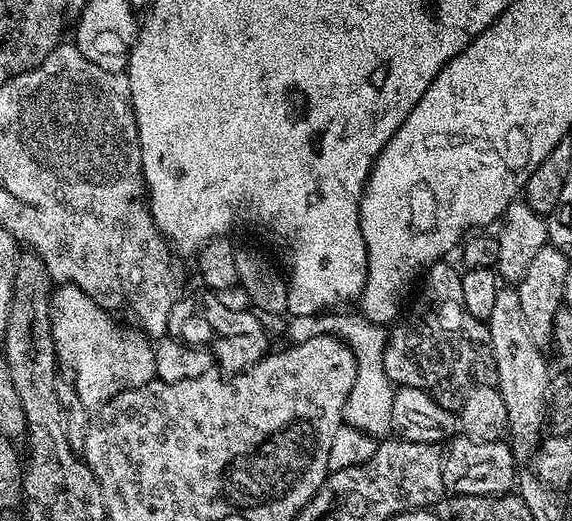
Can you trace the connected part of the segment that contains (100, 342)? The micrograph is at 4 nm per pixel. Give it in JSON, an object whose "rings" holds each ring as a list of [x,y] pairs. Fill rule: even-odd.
{"rings":[[[63,284],[59,291],[50,295],[50,318],[52,340],[55,342],[55,356],[58,365],[68,370],[70,381],[75,384],[77,396],[88,408],[98,408],[113,396],[129,388],[156,381],[155,350],[142,329],[130,330],[119,322],[114,322],[112,315],[97,305],[79,285]]]}

